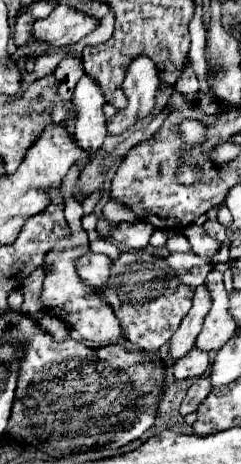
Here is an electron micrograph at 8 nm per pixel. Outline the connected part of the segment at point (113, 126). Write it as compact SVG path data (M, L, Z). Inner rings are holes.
M137 57L125 75L123 91L129 99L127 107L121 109L113 121L107 121L109 135L121 135L135 121L147 117L155 107L155 95L159 91L159 75L157 67L149 57Z

